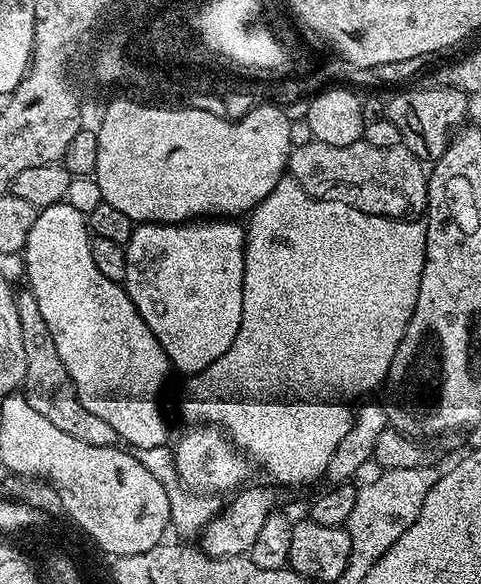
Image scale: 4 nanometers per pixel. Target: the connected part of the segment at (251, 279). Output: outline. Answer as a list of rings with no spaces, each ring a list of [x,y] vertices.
[[[291,176],[278,180],[274,192],[270,192],[266,200],[256,205],[248,220],[244,235],[242,324],[238,328],[238,336],[234,336],[234,344],[226,348],[221,358],[214,360],[214,364],[206,367],[201,374],[195,375],[194,382],[197,382],[197,386],[193,388],[192,395],[185,400],[184,410],[190,417],[196,418],[192,420],[197,423],[220,427],[231,438],[233,446],[247,455],[258,467],[260,463],[268,462],[268,434],[292,434],[292,430],[300,430],[300,426],[296,426],[296,418],[292,418],[292,426],[280,426],[280,422],[272,418],[272,410],[280,410],[280,402],[284,402],[288,394],[324,394],[324,398],[348,398],[348,394],[356,396],[356,390],[361,390],[364,396],[368,396],[379,382],[381,385],[387,379],[394,352],[406,332],[418,300],[418,288],[425,260],[426,226],[420,220],[385,218],[383,214],[363,214],[358,212],[358,208],[350,208],[350,204],[310,198]]]

